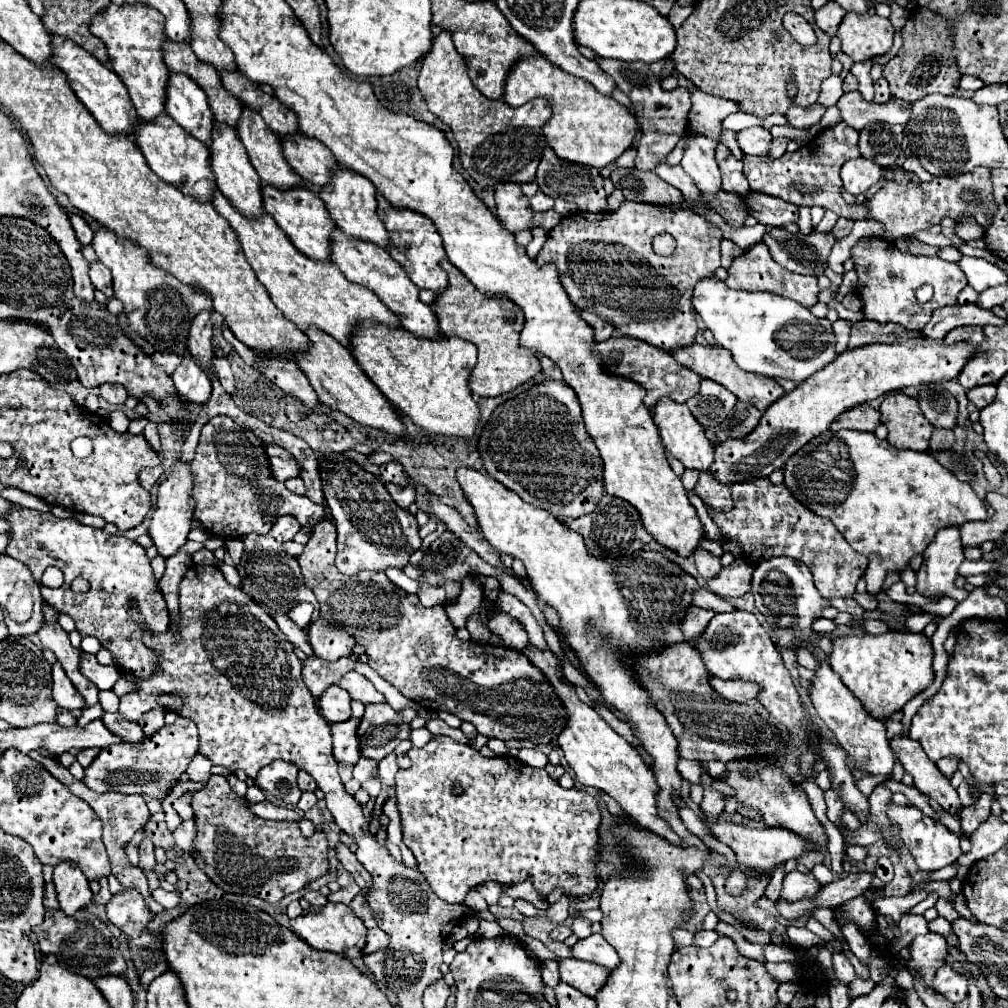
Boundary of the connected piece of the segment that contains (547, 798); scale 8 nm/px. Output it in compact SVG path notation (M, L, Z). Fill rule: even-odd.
M439 736L433 738L425 748L411 748L409 750L409 758L413 762L413 766L409 770L399 770L395 776L395 788L397 788L397 808L401 812L401 826L403 826L403 842L411 848L419 870L427 876L429 886L433 888L433 892L443 898L445 902L451 904L459 904L465 900L465 894L479 886L485 884L489 880L511 886L517 882L525 882L527 878L531 878L533 886L547 896L553 888L563 888L565 894L593 894L597 884L599 884L599 870L597 870L597 854L599 854L599 824L601 824L601 808L597 804L597 800L587 794L585 790L579 788L561 788L545 770L537 770L537 768L523 768L523 764L519 764L515 758L485 758L481 756L475 748L471 748L469 744L459 744L447 736ZM453 784L459 784L463 788L461 796L453 794Z

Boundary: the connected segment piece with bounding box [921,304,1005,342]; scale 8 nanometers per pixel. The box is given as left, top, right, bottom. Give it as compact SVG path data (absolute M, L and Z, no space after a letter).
M955 304L955 306L935 310L931 320L927 322L927 326L921 330L921 336L927 338L927 340L939 340L941 342L951 328L987 326L987 324L1001 326L1001 324L1005 324L1005 320L997 318L991 310L977 308L975 304L969 304L969 306Z

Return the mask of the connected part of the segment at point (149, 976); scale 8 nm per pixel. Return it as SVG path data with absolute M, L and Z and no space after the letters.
M121 888L105 906L107 912L107 920L113 922L125 936L127 936L127 944L131 950L131 960L137 968L139 974L139 982L143 988L147 988L151 984L151 980L155 980L157 976L165 974L169 970L165 952L163 952L163 936L161 934L153 934L147 932L149 922L153 920L153 912L147 908L143 896L139 892L135 892L135 888Z

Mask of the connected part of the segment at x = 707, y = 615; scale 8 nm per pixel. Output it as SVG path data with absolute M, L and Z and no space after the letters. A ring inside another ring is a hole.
M689 606L687 616L683 616L683 620L681 620L681 632L683 632L685 640L695 642L705 632L705 628L713 616L715 616L715 612L711 612L711 610L701 610L697 606Z

